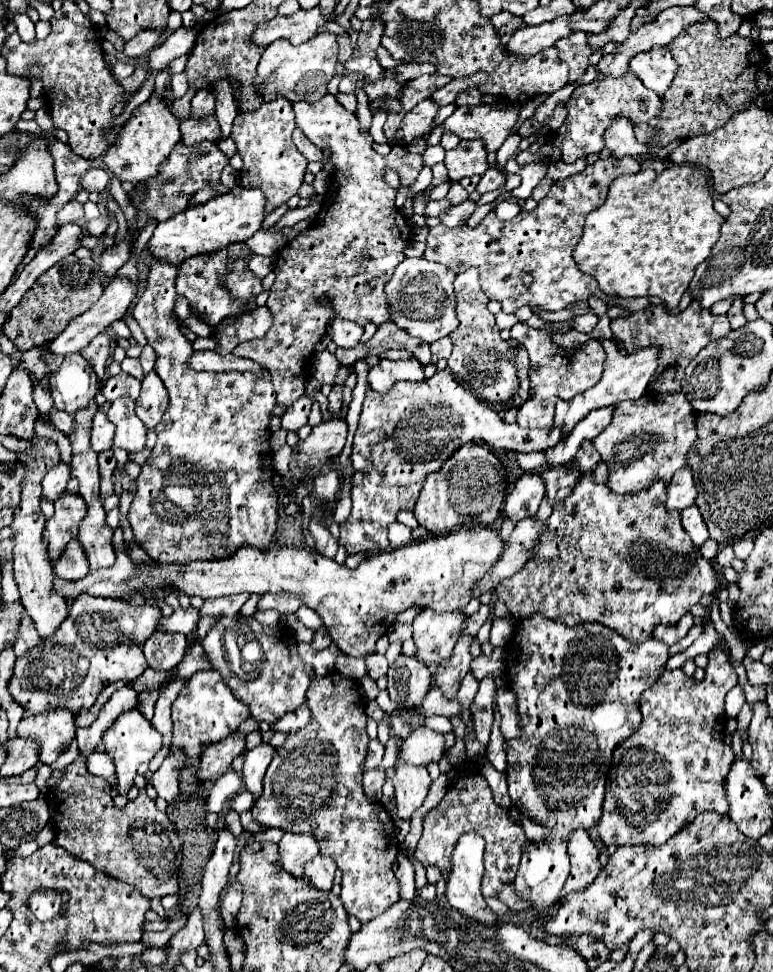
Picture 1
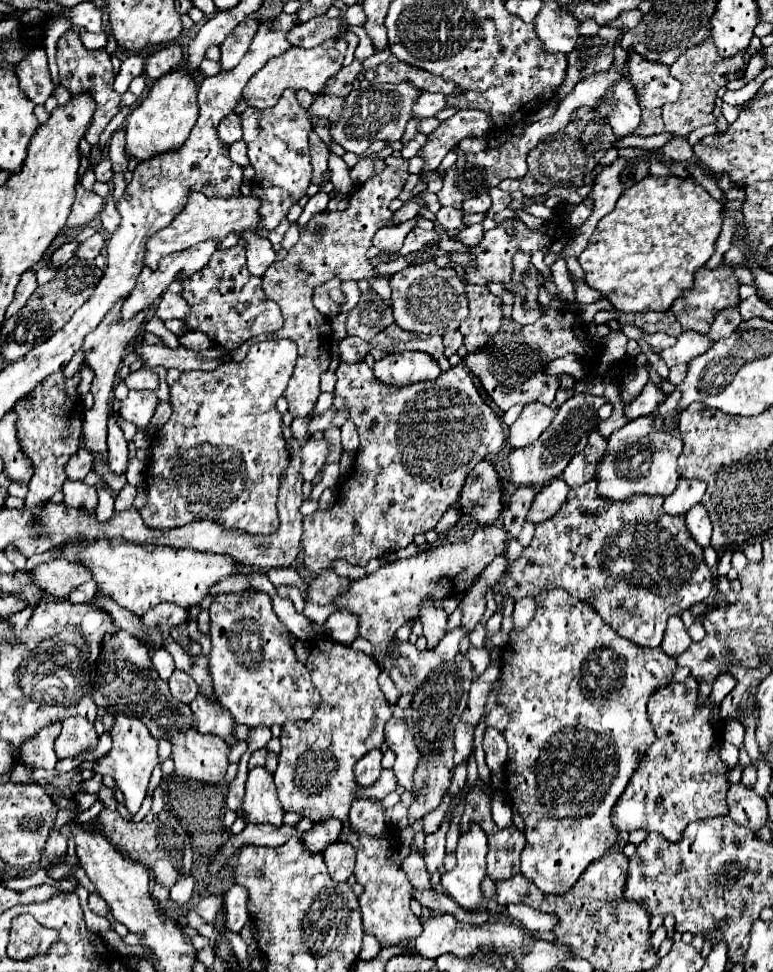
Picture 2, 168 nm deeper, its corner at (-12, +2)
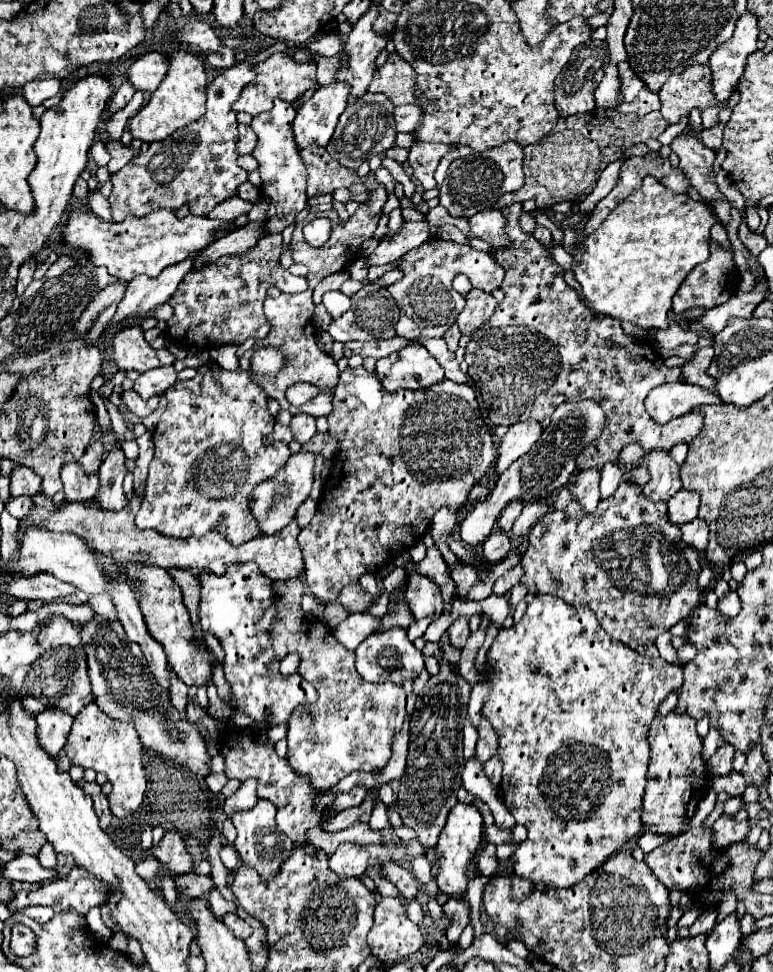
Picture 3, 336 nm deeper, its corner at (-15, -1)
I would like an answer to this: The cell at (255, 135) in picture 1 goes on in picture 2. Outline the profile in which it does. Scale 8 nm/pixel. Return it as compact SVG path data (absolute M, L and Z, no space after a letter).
M286 89L280 101L272 109L256 109L248 107L242 115L244 143L248 145L248 159L256 171L252 179L252 193L262 199L260 215L262 227L274 229L286 215L288 209L306 195L306 189L312 179L312 163L308 151L308 133L312 131L312 123L306 115L306 109L298 103L296 91Z

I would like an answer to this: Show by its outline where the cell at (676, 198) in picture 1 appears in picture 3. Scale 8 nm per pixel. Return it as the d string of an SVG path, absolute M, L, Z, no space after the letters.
M653 176L643 178L643 184L633 190L627 200L623 200L615 210L611 210L601 226L591 236L587 236L573 252L571 270L581 286L581 294L587 306L595 314L603 314L621 322L631 322L633 326L639 326L643 330L667 328L671 298L675 296L679 282L683 282L683 278L697 264L709 258L709 230L715 222L715 216L703 202L695 202L687 194L675 196Z

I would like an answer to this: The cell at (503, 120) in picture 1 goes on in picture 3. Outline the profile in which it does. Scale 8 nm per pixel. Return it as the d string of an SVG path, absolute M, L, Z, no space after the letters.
M415 142L409 150L407 162L411 164L411 168L415 170L415 176L419 178L419 182L423 184L425 190L435 188L435 168L439 164L439 160L451 150L449 144L431 144L431 142Z

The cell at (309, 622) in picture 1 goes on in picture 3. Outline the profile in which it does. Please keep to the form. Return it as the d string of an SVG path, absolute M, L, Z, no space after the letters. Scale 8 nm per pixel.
M351 614L335 628L333 634L347 650L355 650L377 628L379 628L379 618L371 614Z

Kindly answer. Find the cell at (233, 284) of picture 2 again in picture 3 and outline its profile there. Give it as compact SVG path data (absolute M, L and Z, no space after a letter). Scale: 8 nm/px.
M269 234L245 256L223 256L203 266L203 270L191 270L169 300L173 308L173 316L167 320L165 328L169 338L181 346L197 348L243 344L247 338L265 338L271 326L263 314L263 300L267 288L273 286L271 270L279 268L281 240L281 234Z

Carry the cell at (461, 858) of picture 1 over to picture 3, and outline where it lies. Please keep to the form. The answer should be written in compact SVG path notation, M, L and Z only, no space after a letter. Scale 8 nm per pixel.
M461 802L455 804L447 816L447 824L441 830L439 844L435 850L435 854L439 858L439 866L441 866L435 880L437 880L441 892L445 892L449 896L459 896L461 892L465 892L465 888L469 884L465 870L471 862L475 862L475 854L481 846L481 834L483 834L483 818L481 818L479 810L471 804L461 804Z

